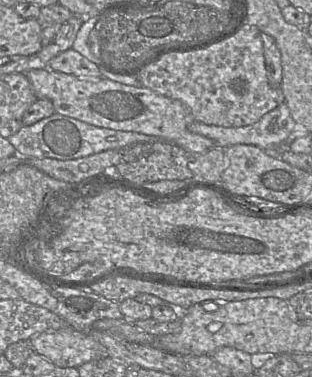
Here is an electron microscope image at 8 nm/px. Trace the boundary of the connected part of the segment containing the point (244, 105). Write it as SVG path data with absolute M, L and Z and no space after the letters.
M248 23L244 24L235 35L209 47L165 54L146 66L138 76L143 87L181 101L188 107L194 120L208 125L223 127L251 125L285 102L281 88L273 87L268 82L261 30Z

